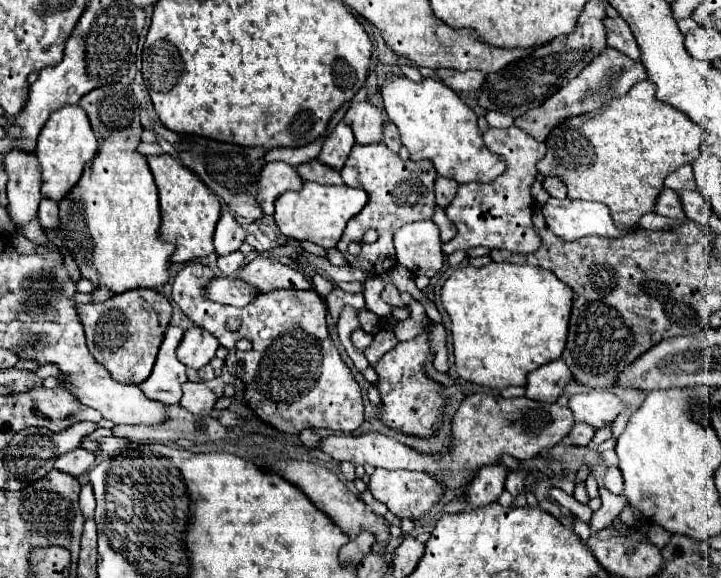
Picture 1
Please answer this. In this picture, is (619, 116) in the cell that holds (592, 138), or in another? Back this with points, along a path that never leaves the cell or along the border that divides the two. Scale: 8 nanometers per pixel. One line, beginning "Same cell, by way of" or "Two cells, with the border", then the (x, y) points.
Same cell, by way of (623, 122)

